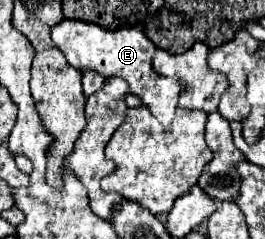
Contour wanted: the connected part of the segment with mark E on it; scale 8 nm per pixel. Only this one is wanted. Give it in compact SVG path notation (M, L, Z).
M62 20L52 28L52 40L66 56L68 64L78 70L96 70L104 78L120 76L130 84L132 94L136 94L142 104L162 122L168 124L174 118L174 108L180 96L180 84L166 76L160 76L152 70L152 54L156 46L144 36L140 28L120 28L120 30L104 30L102 26L92 26L90 22Z

